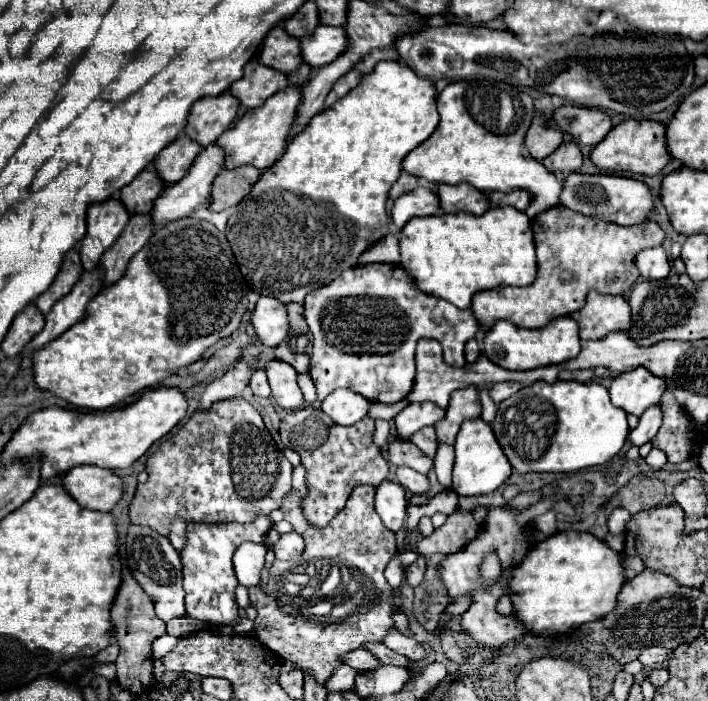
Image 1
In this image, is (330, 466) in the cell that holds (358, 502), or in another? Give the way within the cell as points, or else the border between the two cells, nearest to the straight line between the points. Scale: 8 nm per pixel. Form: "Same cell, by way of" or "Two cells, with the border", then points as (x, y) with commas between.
Two cells, with the border (327, 526), (328, 522), (335, 518), (338, 512), (344, 508), (348, 498), (357, 487), (361, 485), (375, 487)

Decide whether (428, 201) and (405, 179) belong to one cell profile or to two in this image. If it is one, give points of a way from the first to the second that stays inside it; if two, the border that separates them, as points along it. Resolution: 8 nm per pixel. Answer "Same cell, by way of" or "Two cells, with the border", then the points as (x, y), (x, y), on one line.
Two cells, with the border (393, 201), (396, 201), (400, 196), (402, 196), (402, 194), (407, 194), (411, 191), (417, 191), (418, 186), (421, 182)

